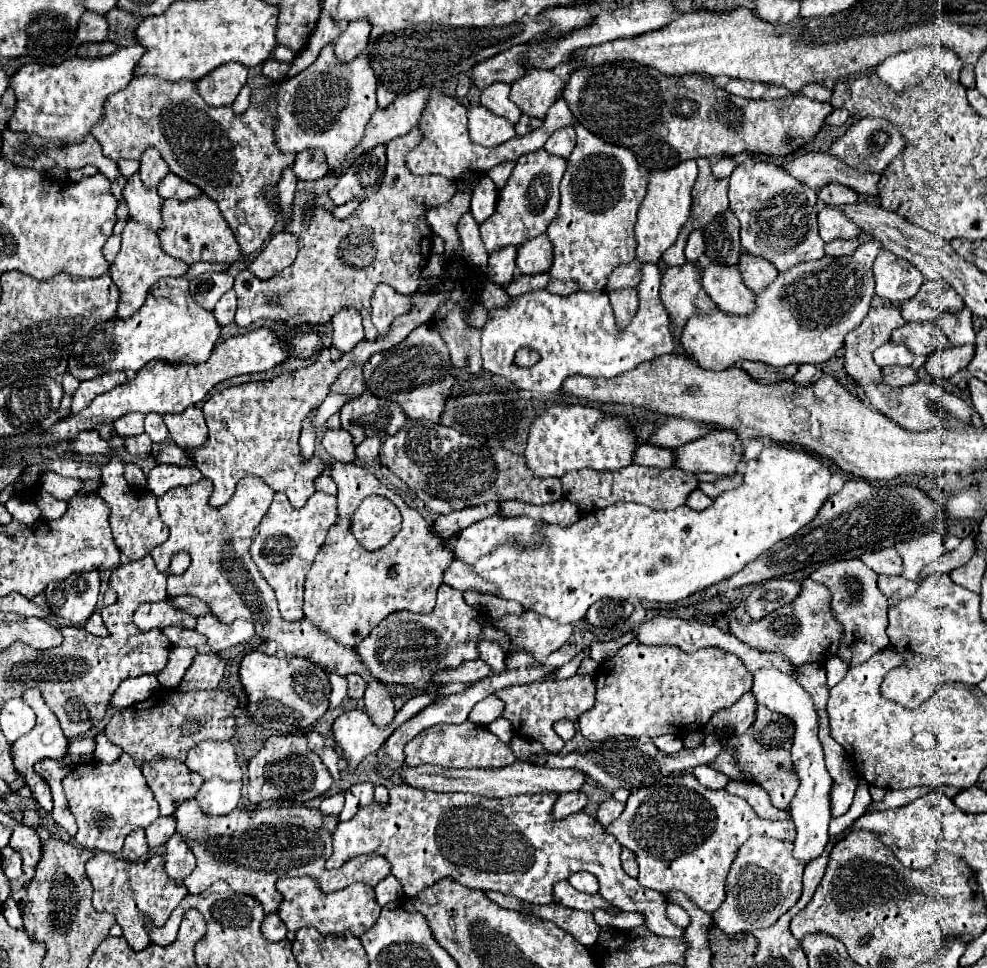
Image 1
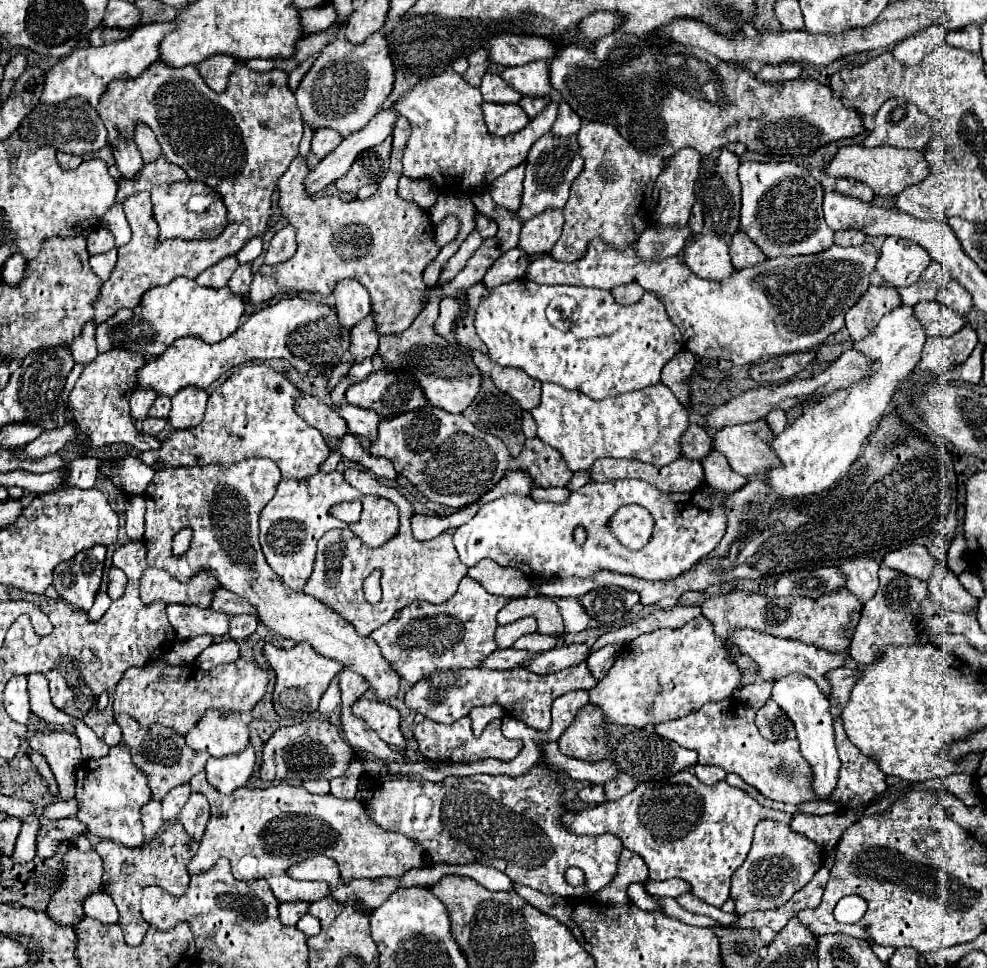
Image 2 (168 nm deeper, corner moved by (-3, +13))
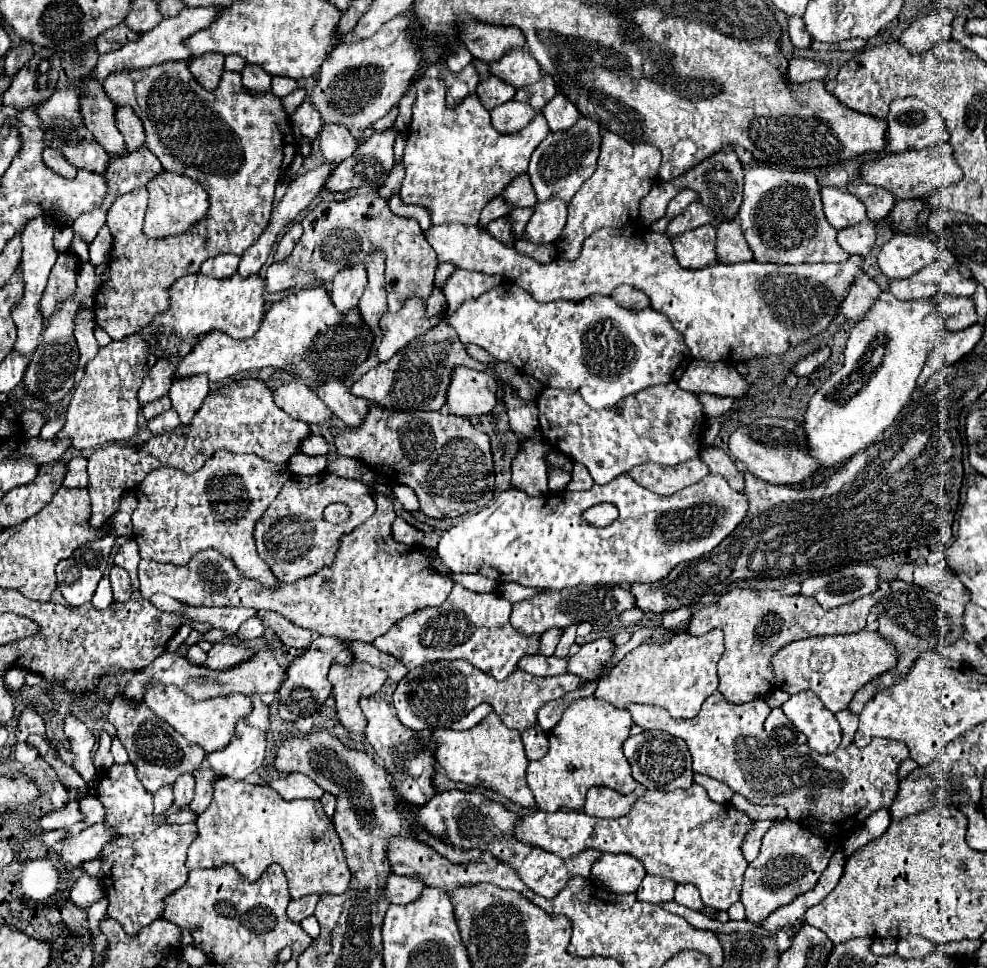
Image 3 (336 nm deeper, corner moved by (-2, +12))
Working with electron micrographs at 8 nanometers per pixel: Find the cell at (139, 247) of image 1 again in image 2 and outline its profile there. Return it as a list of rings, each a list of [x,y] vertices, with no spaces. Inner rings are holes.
[[[153,62],[141,76],[137,78],[119,78],[113,80],[103,94],[101,102],[97,104],[97,112],[109,132],[109,144],[119,146],[121,140],[131,142],[135,134],[135,126],[147,124],[155,134],[163,148],[163,154],[169,162],[181,166],[189,180],[203,182],[211,186],[225,202],[227,206],[227,228],[221,236],[213,240],[163,240],[157,242],[157,224],[153,218],[141,218],[141,216],[153,216],[153,204],[149,192],[132,194],[123,202],[127,222],[133,230],[131,240],[125,246],[117,248],[117,264],[111,272],[111,278],[103,284],[101,296],[95,302],[95,322],[101,324],[109,316],[113,316],[121,308],[135,308],[139,304],[145,290],[155,286],[165,286],[177,276],[195,278],[205,268],[217,264],[225,256],[235,254],[245,242],[251,238],[263,236],[269,230],[271,224],[271,194],[275,190],[275,180],[287,170],[287,166],[297,156],[297,146],[303,136],[303,120],[301,112],[295,104],[293,92],[287,84],[287,74],[283,70],[273,68],[271,72],[253,72],[247,66],[237,66],[235,72],[229,78],[229,86],[225,92],[217,94],[213,92],[203,78],[199,76],[195,66],[183,66],[183,68],[169,68],[163,62]]]

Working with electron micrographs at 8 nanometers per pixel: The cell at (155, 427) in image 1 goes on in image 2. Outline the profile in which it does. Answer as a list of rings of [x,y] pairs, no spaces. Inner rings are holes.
[[[157,396],[157,400],[153,402],[153,406],[149,408],[147,416],[153,416],[153,418],[167,418],[167,416],[169,416],[169,408],[171,408],[169,396]]]

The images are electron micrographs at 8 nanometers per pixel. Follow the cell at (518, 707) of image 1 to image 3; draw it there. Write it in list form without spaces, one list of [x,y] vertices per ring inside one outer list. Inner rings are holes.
[[[430,661],[408,671],[408,675],[398,683],[392,695],[392,705],[402,725],[412,731],[450,729],[454,721],[468,715],[480,703],[492,705],[492,709],[510,729],[524,731],[526,727],[536,725],[536,711],[542,705],[560,699],[568,691],[574,691],[582,685],[584,683],[580,681],[580,677],[574,677],[572,673],[558,677],[534,677],[524,671],[518,671],[516,677],[510,677],[510,681],[500,683],[492,677],[486,677],[486,673],[482,673],[468,661]]]

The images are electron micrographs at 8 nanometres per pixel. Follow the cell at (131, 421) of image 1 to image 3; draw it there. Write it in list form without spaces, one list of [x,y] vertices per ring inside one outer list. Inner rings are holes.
[[[158,359],[156,365],[148,371],[148,375],[146,375],[146,379],[138,391],[140,405],[146,405],[148,401],[154,401],[154,399],[166,395],[170,385],[172,385],[174,371],[176,371],[176,365],[172,365],[166,359]]]

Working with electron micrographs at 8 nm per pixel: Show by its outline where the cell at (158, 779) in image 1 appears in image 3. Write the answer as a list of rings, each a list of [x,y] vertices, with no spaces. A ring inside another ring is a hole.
[[[118,695],[110,703],[108,721],[116,727],[116,737],[126,747],[126,751],[130,755],[130,763],[136,767],[140,783],[150,793],[156,793],[158,787],[162,787],[162,785],[174,783],[182,773],[196,773],[206,757],[206,753],[200,745],[186,741],[166,721],[162,721],[154,711],[150,711],[144,703],[132,705],[130,699]]]

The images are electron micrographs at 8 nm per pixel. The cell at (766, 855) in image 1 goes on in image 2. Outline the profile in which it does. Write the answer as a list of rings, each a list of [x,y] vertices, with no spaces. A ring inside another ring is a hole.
[[[761,820],[755,828],[753,846],[745,862],[731,876],[731,900],[735,902],[735,912],[747,914],[783,906],[813,878],[821,864],[821,850],[805,834],[799,834],[775,820]]]

